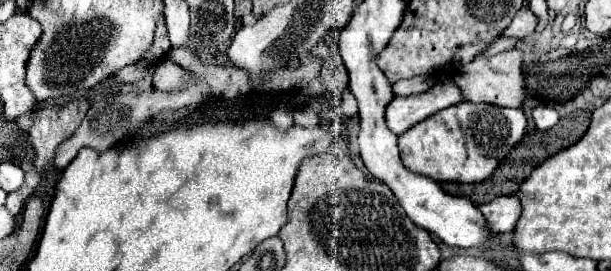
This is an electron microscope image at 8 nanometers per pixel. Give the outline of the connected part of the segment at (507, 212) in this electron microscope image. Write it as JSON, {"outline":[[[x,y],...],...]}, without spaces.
{"outline":[[[518,195],[510,197],[496,197],[490,203],[480,205],[480,211],[488,219],[488,227],[498,231],[498,233],[508,233],[516,227],[516,221],[520,219],[522,205]]]}

